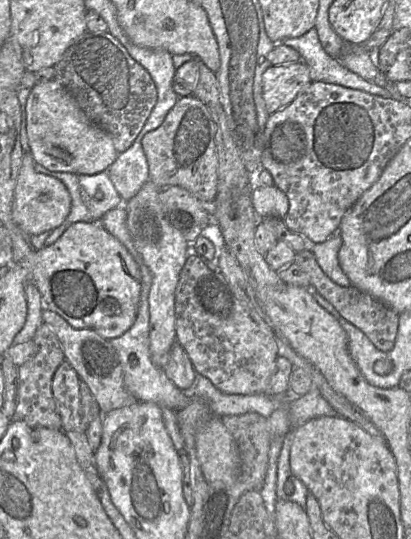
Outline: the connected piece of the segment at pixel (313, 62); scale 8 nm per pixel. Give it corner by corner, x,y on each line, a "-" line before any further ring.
316,28
300,37
284,39
281,43
299,52
301,61
309,69
311,81
332,83
394,99
387,89
366,81
345,68
338,59
329,56
321,45

